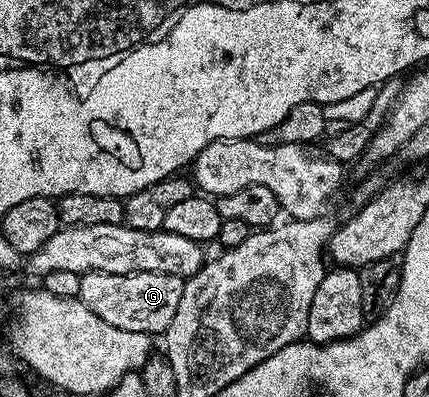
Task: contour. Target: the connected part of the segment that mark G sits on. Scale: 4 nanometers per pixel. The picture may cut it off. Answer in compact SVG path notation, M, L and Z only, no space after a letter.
M85 272L81 275L79 299L97 314L97 318L105 318L109 326L117 326L121 330L137 330L152 334L166 333L169 322L173 322L173 314L177 314L177 305L181 302L181 290L184 277L169 274L153 274L152 272L134 272L133 274L105 274L104 272Z

